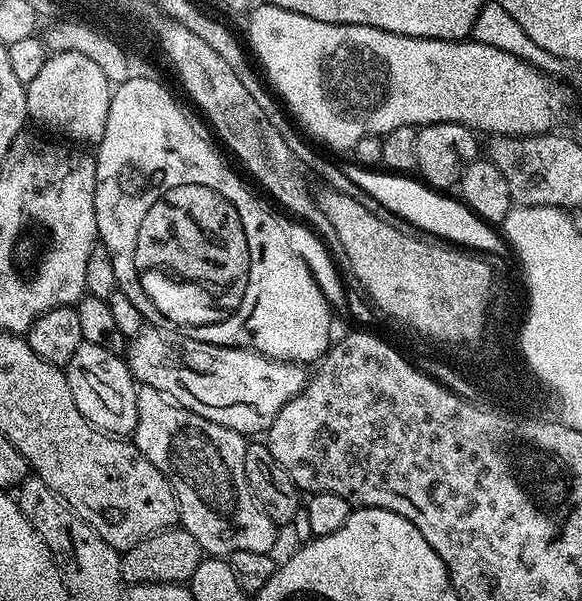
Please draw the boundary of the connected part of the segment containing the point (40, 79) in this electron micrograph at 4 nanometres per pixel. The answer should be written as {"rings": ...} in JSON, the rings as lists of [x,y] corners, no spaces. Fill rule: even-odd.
{"rings":[[[79,52],[50,53],[43,68],[39,68],[39,76],[35,76],[35,80],[28,82],[25,87],[29,118],[42,122],[62,139],[77,144],[100,144],[107,124],[110,99],[108,93],[101,94],[101,86],[103,79],[99,68],[92,60],[87,60],[87,56],[79,56]]]}

